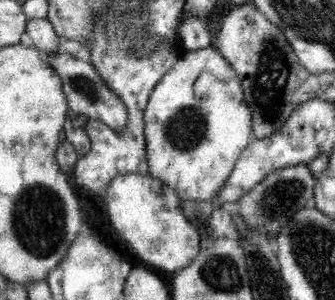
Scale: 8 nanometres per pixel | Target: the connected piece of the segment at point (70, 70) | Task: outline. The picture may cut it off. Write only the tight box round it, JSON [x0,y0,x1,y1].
[44,51,129,133]

